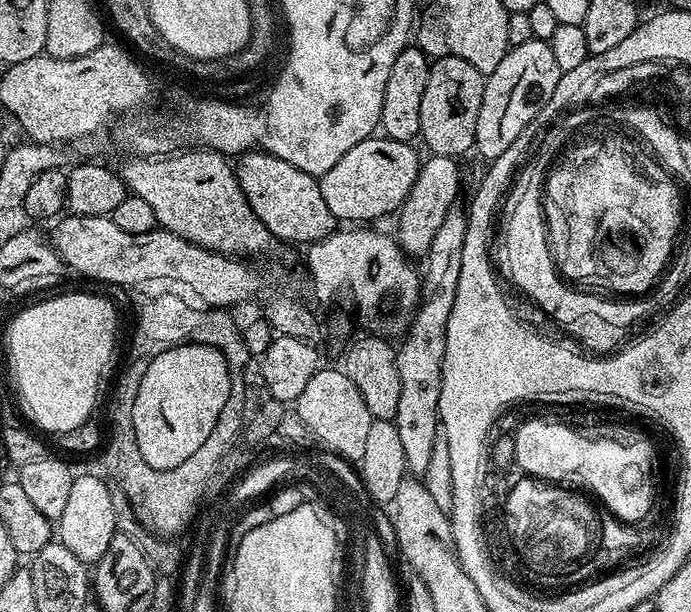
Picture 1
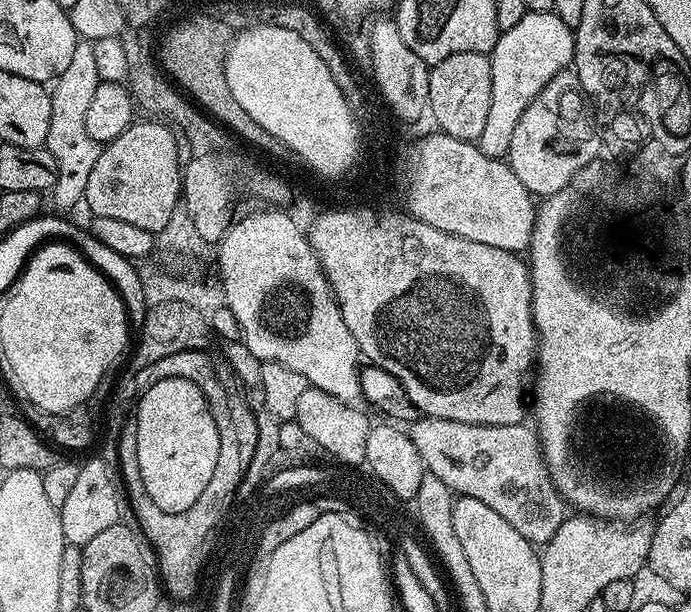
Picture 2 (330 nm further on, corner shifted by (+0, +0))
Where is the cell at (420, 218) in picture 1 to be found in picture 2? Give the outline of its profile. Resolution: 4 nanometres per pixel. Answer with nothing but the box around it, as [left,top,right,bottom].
[478,11,575,160]

